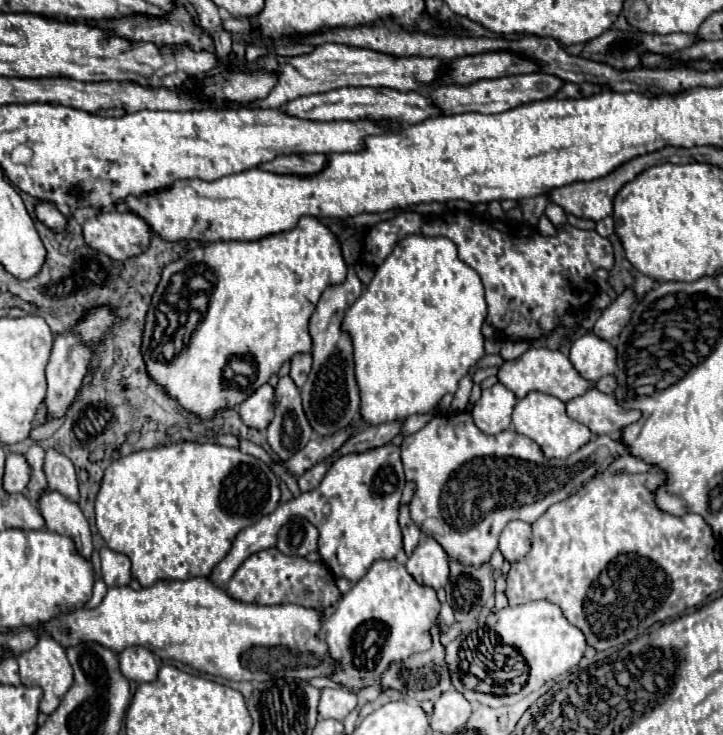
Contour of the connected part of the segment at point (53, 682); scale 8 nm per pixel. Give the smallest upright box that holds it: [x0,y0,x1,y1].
[17,632,73,714]

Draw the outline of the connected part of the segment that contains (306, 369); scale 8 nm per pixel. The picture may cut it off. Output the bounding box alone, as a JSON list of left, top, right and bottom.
[289,352,313,388]

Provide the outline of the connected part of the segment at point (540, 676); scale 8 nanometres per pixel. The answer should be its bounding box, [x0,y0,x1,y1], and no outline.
[447,600,587,708]

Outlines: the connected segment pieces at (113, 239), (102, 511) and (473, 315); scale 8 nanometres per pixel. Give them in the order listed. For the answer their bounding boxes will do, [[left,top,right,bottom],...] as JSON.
[[83,212,151,260],[95,442,279,586],[343,234,487,424]]

